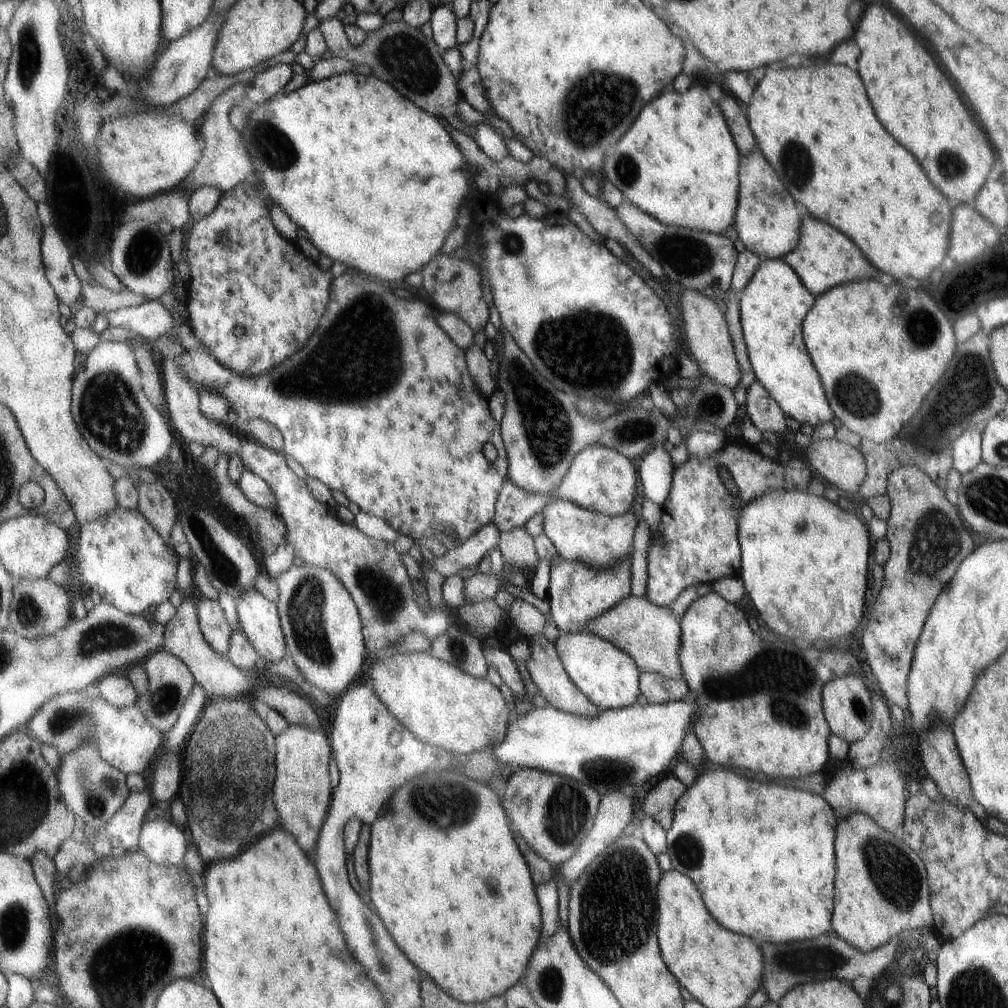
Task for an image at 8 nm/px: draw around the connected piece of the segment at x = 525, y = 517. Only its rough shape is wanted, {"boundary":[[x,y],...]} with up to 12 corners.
{"boundary":[[508,479],[497,504],[503,533],[524,528],[548,508],[547,496]]}

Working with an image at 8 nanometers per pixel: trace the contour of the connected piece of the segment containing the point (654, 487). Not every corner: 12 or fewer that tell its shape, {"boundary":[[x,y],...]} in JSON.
{"boundary":[[666,440],[641,462],[647,498],[670,500],[676,467]]}

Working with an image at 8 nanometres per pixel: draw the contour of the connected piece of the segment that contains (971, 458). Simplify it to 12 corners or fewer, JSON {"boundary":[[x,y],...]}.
{"boundary":[[962,432],[950,446],[958,474],[982,463],[981,433]]}

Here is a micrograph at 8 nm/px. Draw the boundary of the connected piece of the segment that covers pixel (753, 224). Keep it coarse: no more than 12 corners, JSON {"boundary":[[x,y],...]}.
{"boundary":[[760,149],[742,156],[736,234],[760,258],[800,238],[802,210]]}

